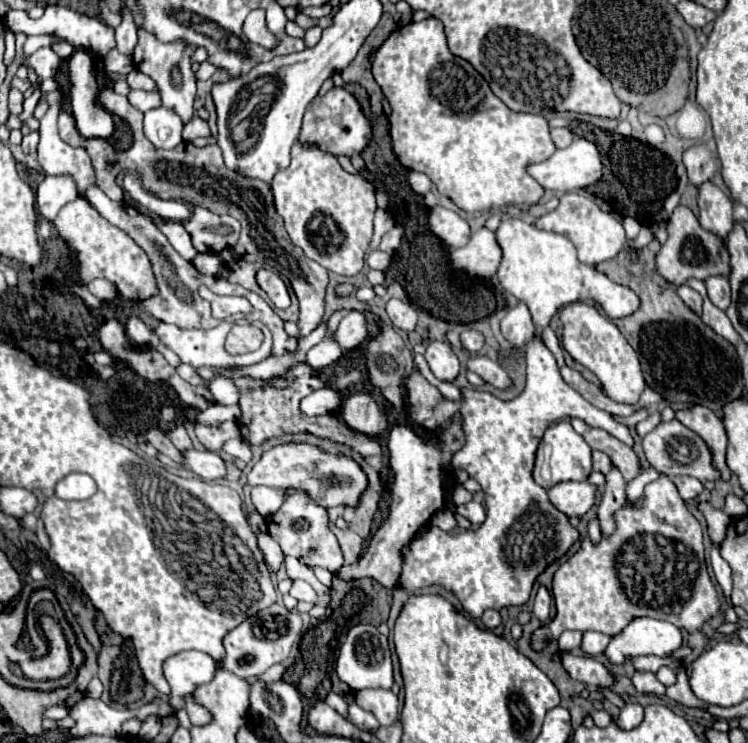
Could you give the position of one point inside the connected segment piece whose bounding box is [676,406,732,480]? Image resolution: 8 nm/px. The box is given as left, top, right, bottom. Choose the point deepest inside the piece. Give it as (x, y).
(703, 421)

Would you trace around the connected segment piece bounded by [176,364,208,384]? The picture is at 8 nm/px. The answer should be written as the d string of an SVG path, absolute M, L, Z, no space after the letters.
M180 364L176 370L178 370L178 374L180 374L184 380L188 380L188 382L192 382L192 384L208 384L206 380L202 380L202 378L196 376L196 372L194 372L194 368L192 368L190 364Z

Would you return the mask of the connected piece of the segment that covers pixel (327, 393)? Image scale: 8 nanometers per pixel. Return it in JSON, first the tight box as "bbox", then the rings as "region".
{"bbox":[300,388,340,416],"region":[[[320,388],[316,392],[312,392],[310,396],[306,396],[300,404],[302,412],[308,416],[320,416],[320,414],[330,414],[338,408],[338,400],[340,394],[330,390],[330,388]]]}

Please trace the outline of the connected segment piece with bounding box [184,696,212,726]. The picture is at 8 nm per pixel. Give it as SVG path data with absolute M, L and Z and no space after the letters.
M186 696L186 700L184 700L184 710L188 712L192 724L196 724L196 726L204 726L204 724L208 724L208 722L212 720L210 712L208 712L206 708L202 708L202 704L194 702L192 696Z

